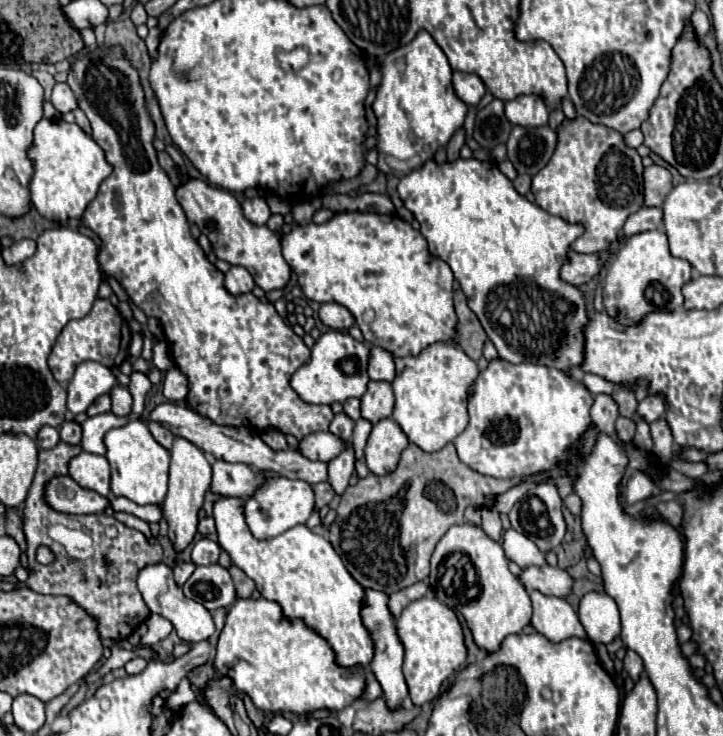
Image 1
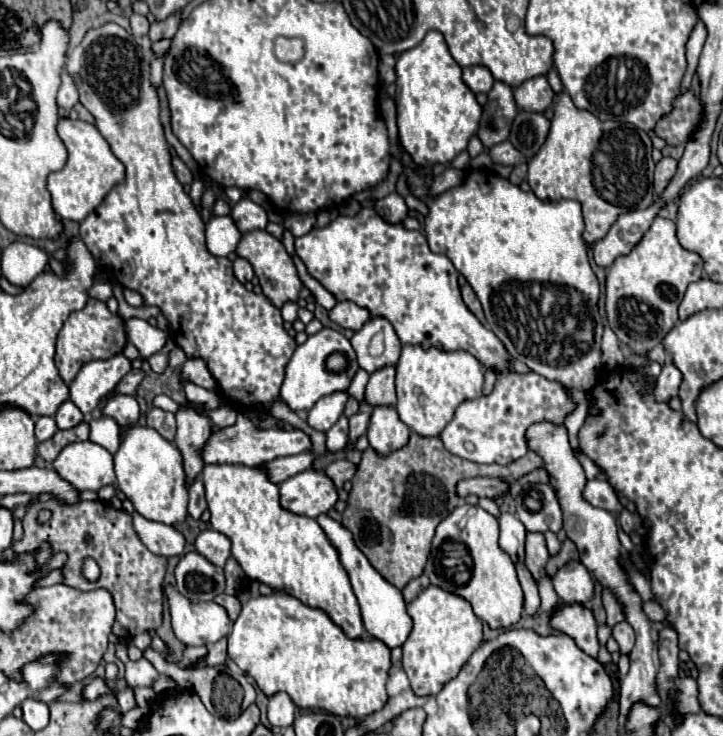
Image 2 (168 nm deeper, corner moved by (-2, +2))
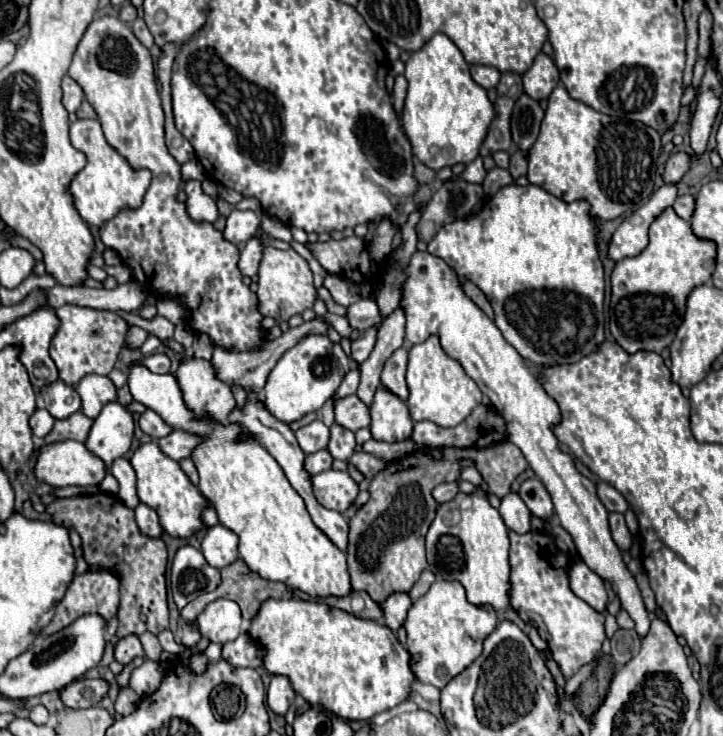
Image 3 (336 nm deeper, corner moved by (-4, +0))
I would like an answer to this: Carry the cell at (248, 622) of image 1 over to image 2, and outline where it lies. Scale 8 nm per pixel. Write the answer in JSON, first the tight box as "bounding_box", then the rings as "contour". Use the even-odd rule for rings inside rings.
{"bounding_box":[229,592,391,718],"contour":[[[285,592],[253,596],[243,604],[237,622],[233,624],[233,632],[229,634],[229,658],[255,678],[257,686],[267,696],[283,690],[299,708],[325,710],[347,718],[365,718],[381,710],[389,698],[385,690],[391,668],[389,646],[371,636],[349,638],[323,610],[311,608]]]}

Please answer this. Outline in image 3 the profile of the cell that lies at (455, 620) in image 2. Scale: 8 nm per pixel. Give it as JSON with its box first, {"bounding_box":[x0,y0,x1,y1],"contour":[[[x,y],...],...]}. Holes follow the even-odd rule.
{"bounding_box":[407,580,497,688],"contour":[[[437,580],[425,596],[413,602],[407,620],[407,652],[413,674],[419,682],[445,688],[453,676],[459,676],[481,654],[483,640],[497,626],[497,614],[491,606],[475,606],[467,600],[459,582]]]}

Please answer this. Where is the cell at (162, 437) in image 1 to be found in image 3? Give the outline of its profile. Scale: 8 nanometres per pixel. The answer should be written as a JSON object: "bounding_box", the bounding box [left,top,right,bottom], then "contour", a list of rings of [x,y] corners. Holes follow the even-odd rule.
{"bounding_box":[139,410,175,440],"contour":[[[147,410],[141,414],[139,418],[139,426],[145,434],[149,434],[153,440],[159,440],[161,436],[169,436],[169,432],[173,432],[175,428],[165,424],[165,420],[161,420],[161,416],[157,416],[157,412]]]}

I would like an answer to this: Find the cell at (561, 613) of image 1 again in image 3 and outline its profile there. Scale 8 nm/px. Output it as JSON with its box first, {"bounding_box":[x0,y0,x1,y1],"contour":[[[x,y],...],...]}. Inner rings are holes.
{"bounding_box":[499,494,531,534],"contour":[[[507,494],[501,500],[499,512],[501,512],[509,530],[513,530],[517,534],[531,532],[531,512],[527,510],[527,506],[519,498],[519,494]]]}

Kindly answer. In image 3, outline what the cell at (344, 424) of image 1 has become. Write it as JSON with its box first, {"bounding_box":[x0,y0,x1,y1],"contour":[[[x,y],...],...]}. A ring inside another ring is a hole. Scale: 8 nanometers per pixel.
{"bounding_box":[327,424,355,460],"contour":[[[339,424],[331,426],[331,440],[327,444],[327,450],[337,460],[349,460],[349,456],[355,450],[355,434]]]}

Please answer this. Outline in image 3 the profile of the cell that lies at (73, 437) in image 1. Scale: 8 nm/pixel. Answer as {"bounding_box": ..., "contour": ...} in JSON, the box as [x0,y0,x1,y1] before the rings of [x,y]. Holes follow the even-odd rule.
{"bounding_box":[41,380,81,420],"contour":[[[61,380],[53,382],[51,386],[45,386],[41,390],[41,396],[45,400],[45,410],[57,418],[57,420],[65,420],[71,414],[81,410],[81,398],[75,392],[75,388],[65,386]]]}

